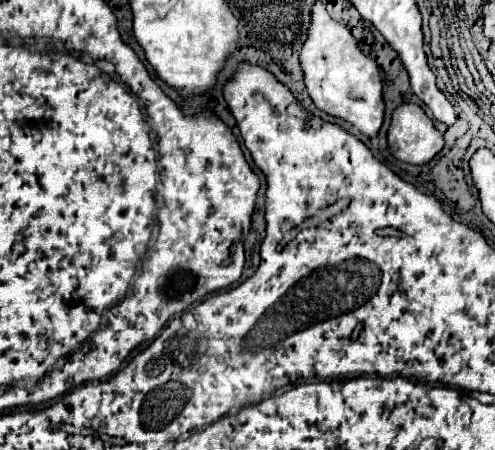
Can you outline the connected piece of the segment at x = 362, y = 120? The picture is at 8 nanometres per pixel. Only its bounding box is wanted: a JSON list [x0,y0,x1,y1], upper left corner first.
[300,2,384,138]

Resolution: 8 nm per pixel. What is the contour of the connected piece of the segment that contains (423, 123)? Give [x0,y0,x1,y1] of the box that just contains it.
[388,104,444,166]

